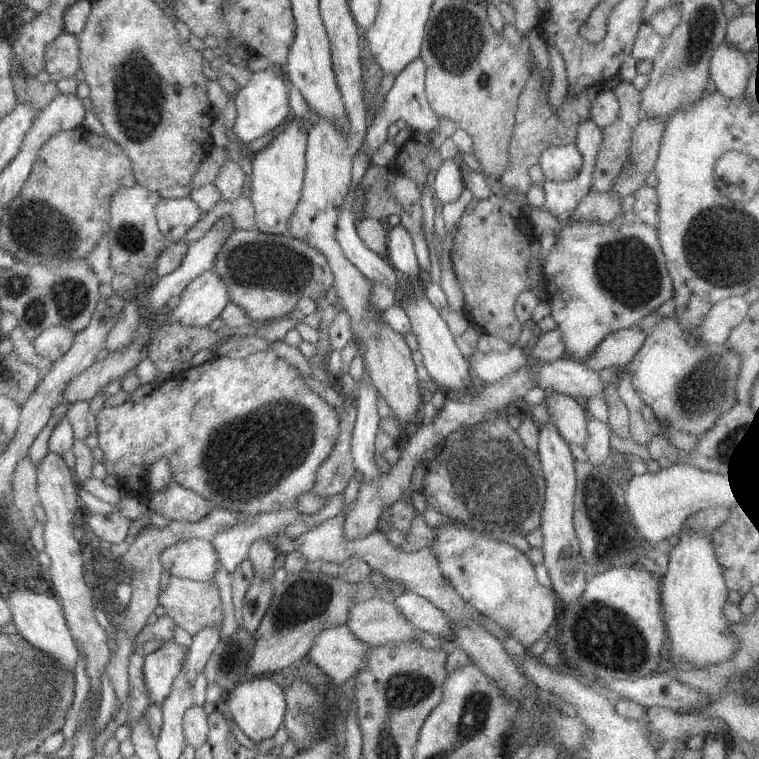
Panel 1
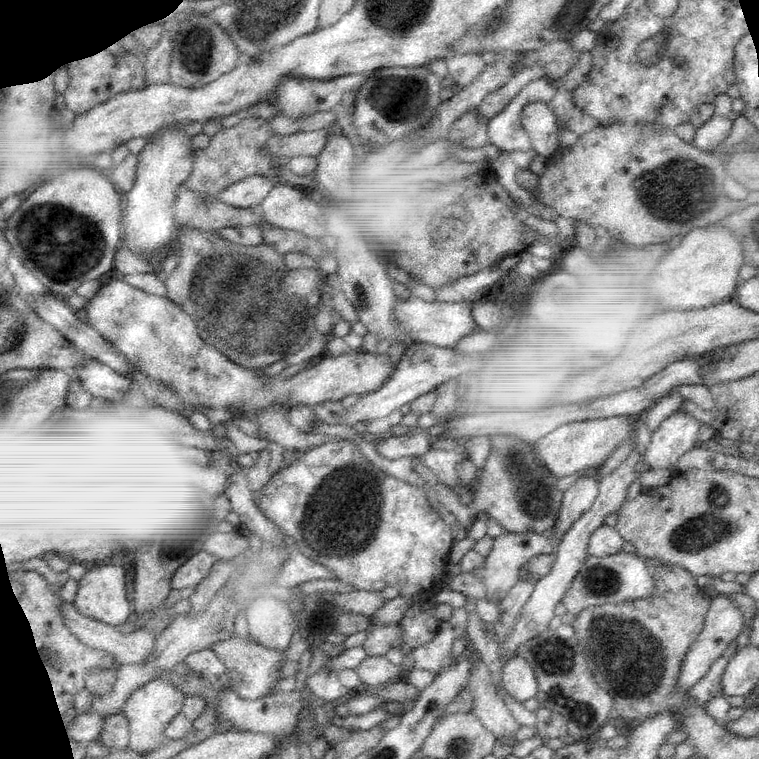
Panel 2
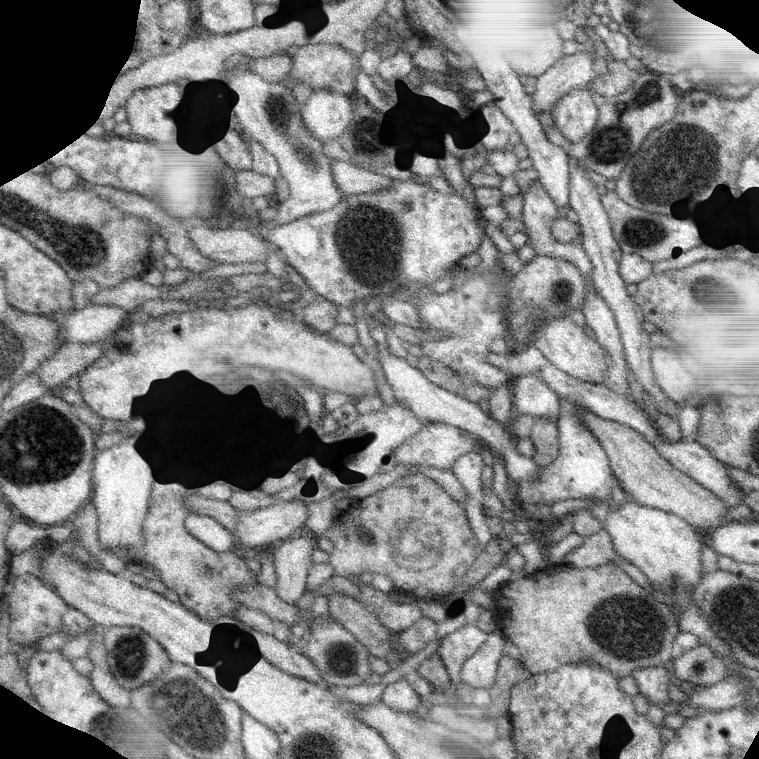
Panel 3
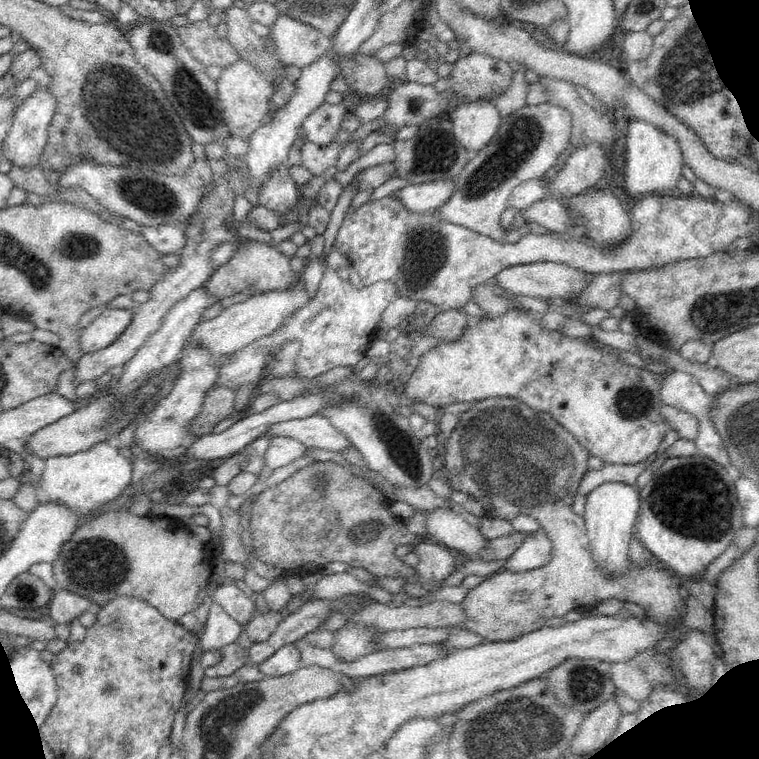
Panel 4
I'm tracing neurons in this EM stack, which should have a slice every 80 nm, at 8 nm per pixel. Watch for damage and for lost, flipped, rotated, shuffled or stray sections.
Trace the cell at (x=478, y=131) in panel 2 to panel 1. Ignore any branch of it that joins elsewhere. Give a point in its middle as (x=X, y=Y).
(x=601, y=207)

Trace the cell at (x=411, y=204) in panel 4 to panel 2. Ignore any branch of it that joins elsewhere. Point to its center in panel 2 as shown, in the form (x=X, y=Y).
(x=297, y=571)

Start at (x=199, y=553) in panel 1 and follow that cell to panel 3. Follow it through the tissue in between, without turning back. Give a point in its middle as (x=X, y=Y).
(x=327, y=112)

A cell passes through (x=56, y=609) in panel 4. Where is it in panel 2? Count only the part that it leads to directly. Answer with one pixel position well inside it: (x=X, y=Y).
(x=708, y=139)

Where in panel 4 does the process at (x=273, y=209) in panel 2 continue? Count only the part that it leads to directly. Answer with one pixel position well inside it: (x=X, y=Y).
(x=446, y=525)

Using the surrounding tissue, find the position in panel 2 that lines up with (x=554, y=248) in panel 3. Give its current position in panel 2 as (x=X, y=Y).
(x=523, y=546)

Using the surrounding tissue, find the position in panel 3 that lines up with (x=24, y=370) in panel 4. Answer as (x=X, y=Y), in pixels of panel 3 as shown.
(x=731, y=426)

